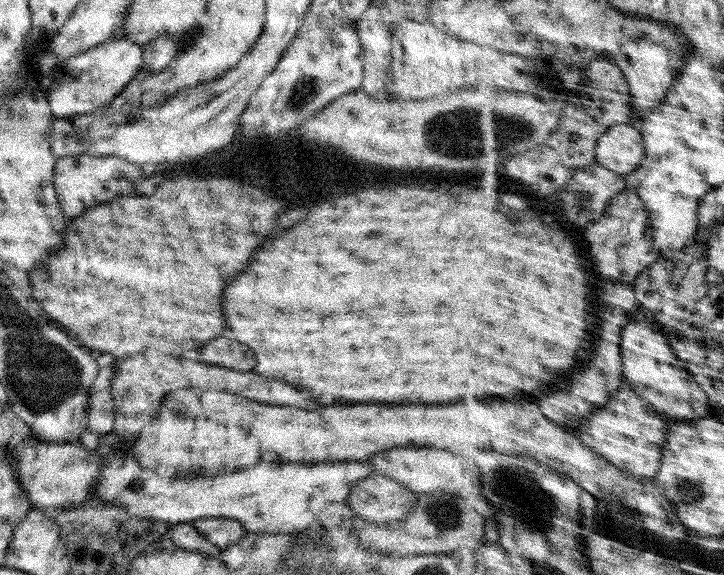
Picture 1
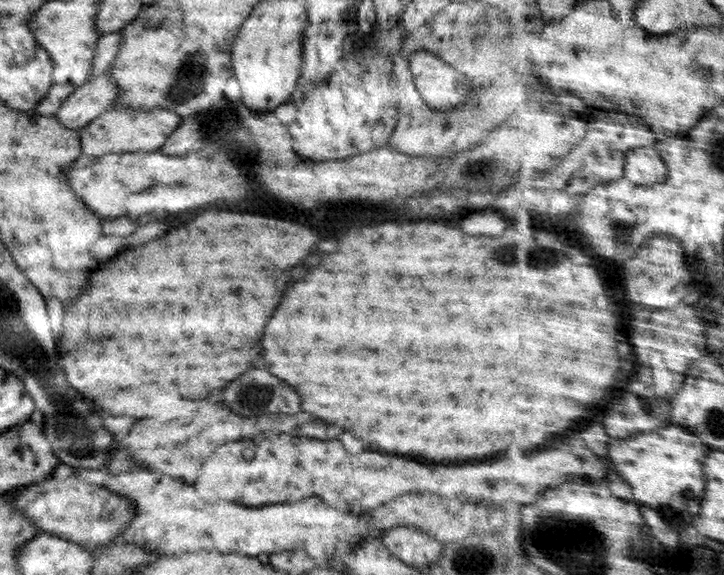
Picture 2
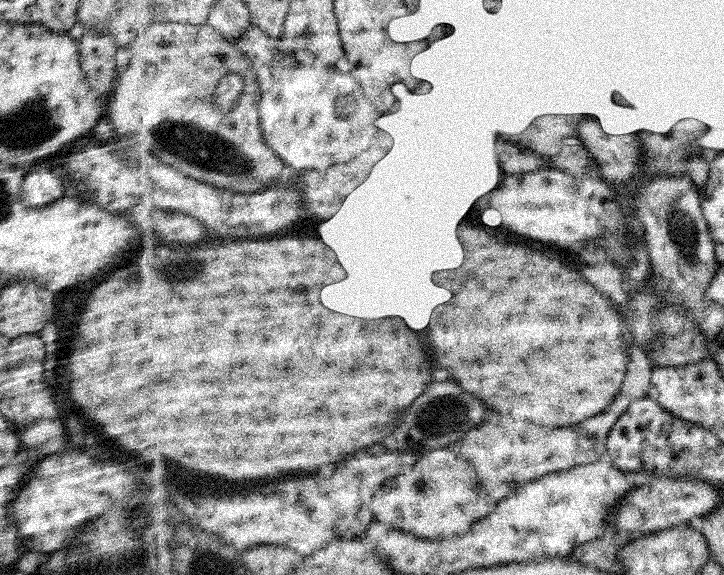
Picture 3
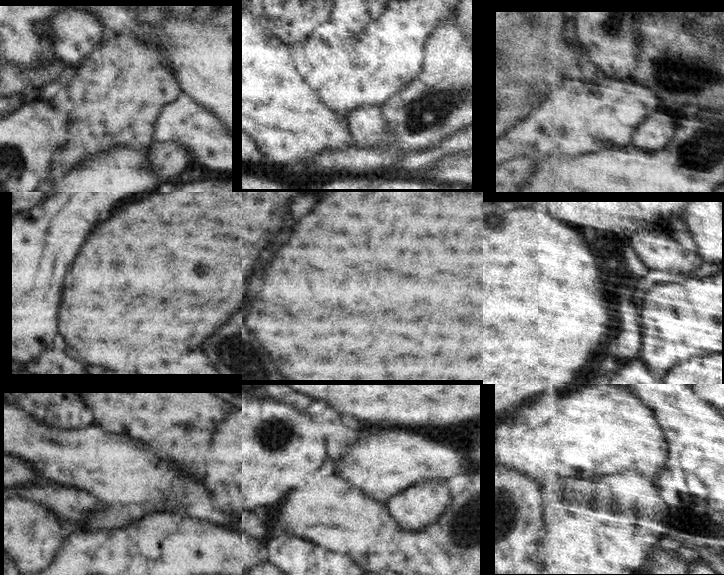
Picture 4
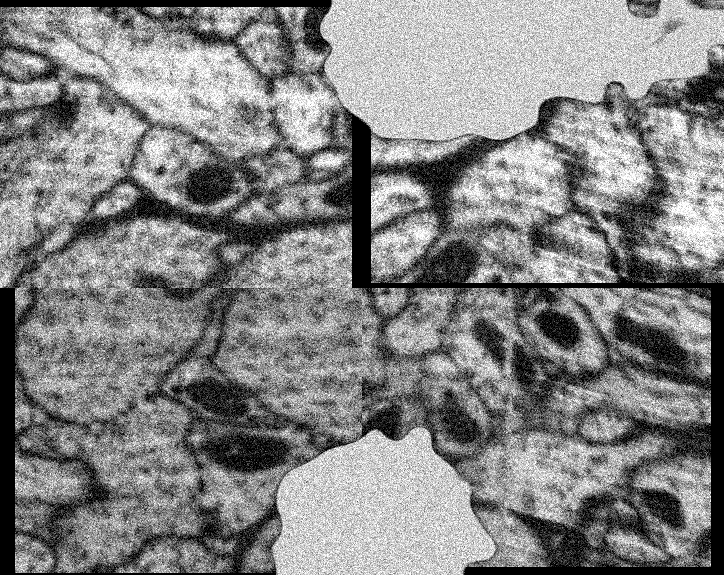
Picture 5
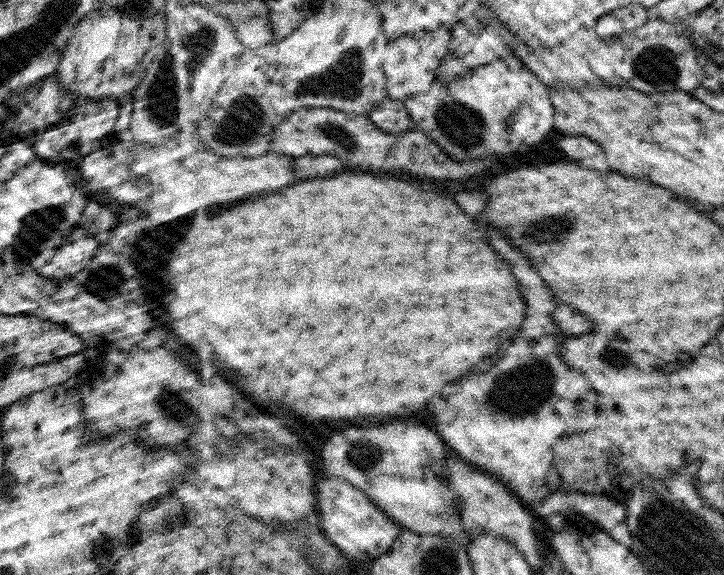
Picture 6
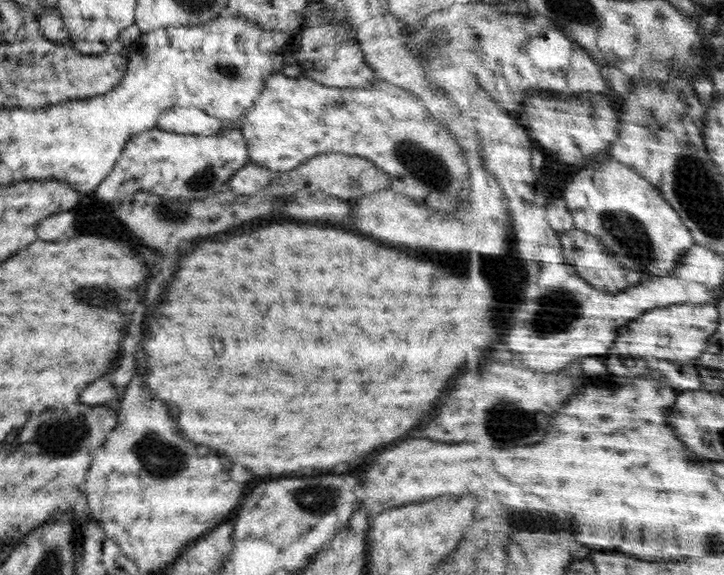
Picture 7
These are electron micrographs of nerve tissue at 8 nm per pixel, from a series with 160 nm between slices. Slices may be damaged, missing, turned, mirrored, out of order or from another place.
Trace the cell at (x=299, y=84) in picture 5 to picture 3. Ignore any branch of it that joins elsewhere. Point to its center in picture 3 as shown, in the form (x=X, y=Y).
(x=295, y=124)

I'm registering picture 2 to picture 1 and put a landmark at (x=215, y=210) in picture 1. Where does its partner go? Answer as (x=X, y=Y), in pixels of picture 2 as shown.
(x=270, y=246)

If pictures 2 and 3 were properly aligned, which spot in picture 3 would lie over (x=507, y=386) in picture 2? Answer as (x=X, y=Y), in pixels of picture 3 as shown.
(x=163, y=406)

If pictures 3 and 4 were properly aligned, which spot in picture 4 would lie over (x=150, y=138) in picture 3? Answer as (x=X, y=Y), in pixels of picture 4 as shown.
(x=547, y=91)

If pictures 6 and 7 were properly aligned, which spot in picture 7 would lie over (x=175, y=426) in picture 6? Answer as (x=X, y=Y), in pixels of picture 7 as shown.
(x=514, y=438)

